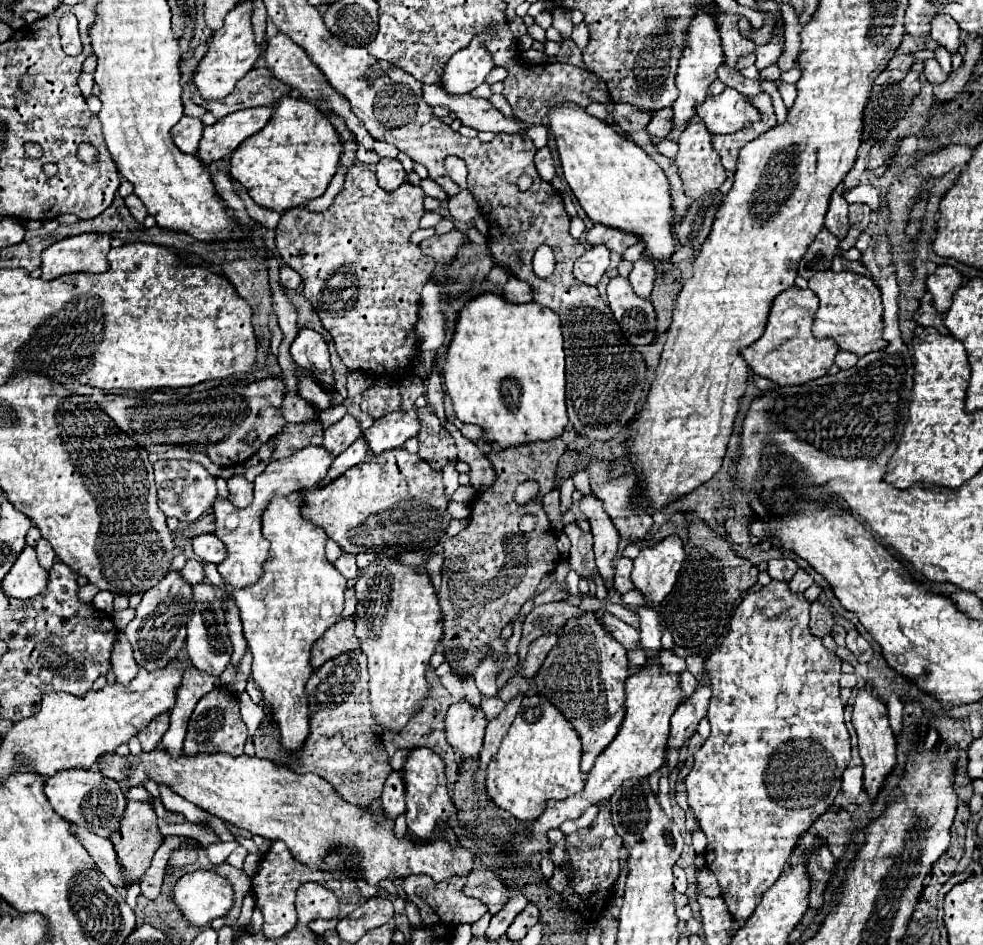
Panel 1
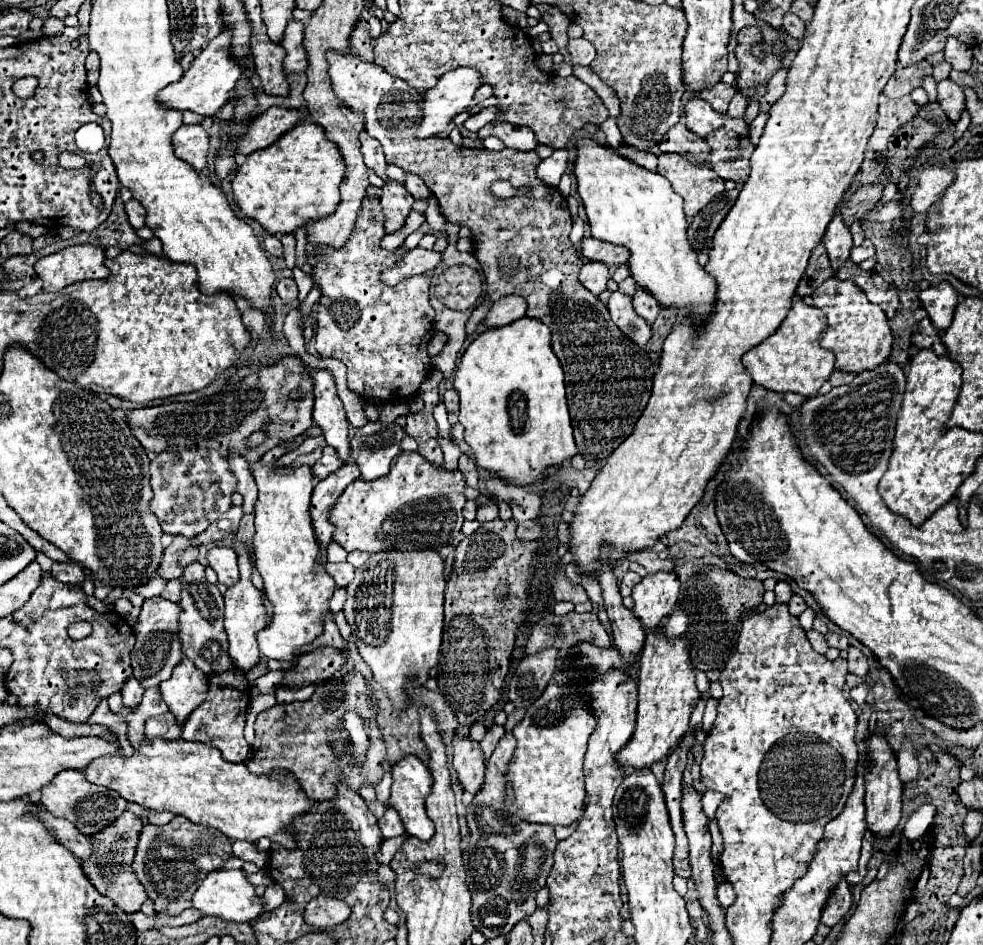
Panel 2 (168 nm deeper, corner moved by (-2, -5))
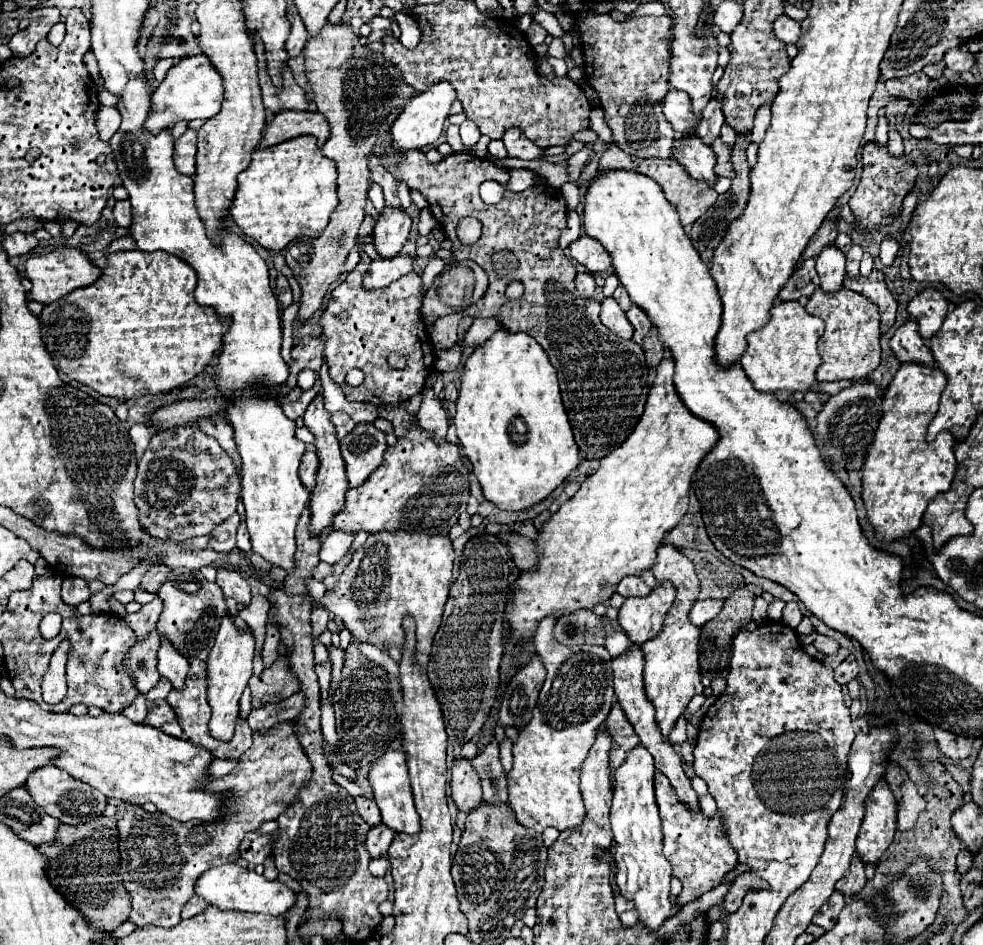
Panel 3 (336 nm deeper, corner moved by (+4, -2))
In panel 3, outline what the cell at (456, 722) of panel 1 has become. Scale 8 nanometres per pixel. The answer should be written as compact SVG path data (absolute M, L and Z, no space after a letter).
M459 757L453 761L451 767L451 797L457 803L459 811L469 813L473 807L477 807L481 799L481 781L477 771L473 769L471 761L465 757Z

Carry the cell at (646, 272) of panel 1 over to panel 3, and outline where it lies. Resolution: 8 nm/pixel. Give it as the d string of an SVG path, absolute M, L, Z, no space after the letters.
M631 305L631 309L627 311L627 319L631 321L633 329L635 329L635 335L633 335L633 341L641 345L643 337L647 335L647 331L651 329L651 321L647 317L647 313L639 307L639 305Z

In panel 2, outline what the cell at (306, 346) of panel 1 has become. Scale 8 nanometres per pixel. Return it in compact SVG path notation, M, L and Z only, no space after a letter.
M311 370L315 382L315 406L313 406L313 422L323 430L325 442L333 446L343 460L343 464L351 462L349 452L349 422L345 418L343 402L337 396L333 376L327 370Z

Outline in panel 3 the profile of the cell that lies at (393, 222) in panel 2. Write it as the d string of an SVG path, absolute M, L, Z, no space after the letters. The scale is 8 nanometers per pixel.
M383 207L373 229L373 245L381 257L391 257L401 251L409 237L411 217L401 207Z

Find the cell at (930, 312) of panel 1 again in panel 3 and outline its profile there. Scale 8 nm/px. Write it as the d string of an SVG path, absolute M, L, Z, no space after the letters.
M909 319L907 323L903 323L895 335L891 337L889 341L895 357L901 361L901 363L907 363L907 361L917 361L921 365L927 365L927 367L935 367L935 359L933 359L933 353L931 349L925 345L925 341L921 339L919 335L919 325L915 319Z

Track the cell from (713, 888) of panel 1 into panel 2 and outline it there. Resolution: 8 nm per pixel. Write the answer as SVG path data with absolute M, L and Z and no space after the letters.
M723 882L719 888L717 888L717 900L723 908L729 908L733 902L735 902L735 890L729 882Z

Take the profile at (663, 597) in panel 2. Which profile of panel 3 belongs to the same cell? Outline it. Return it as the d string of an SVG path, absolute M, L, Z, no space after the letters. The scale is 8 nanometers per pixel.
M663 581L653 587L649 595L629 597L619 609L619 625L633 643L645 643L653 639L661 627L665 613L675 599L675 587Z

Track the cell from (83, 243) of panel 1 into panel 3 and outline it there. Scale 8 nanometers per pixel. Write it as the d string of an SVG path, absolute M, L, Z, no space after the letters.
M57 247L55 251L51 251L47 255L29 257L27 263L25 263L25 269L27 269L29 281L33 283L29 295L31 295L31 299L35 299L35 301L39 301L43 305L57 301L61 295L67 295L69 291L73 291L77 287L95 283L99 279L99 275L101 275L101 269L95 267L89 261L87 253L83 253L77 247Z

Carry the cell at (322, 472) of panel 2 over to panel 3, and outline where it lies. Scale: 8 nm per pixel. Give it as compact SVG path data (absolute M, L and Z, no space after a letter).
M307 451L301 459L301 467L299 467L299 475L305 483L305 487L309 487L309 491L315 487L317 483L317 471L319 471L319 459L315 451Z

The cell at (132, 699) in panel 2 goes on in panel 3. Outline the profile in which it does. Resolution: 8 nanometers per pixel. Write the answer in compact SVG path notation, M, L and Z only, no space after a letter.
M139 693L137 697L135 697L135 701L127 707L127 709L123 709L123 713L131 719L131 721L135 721L135 723L143 723L143 719L145 719L145 715L147 715L147 705L145 705L147 701L145 701L145 695L143 693Z

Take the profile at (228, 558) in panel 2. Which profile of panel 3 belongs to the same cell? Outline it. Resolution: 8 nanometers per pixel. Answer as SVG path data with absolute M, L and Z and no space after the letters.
M217 567L215 583L221 587L225 597L233 597L237 603L249 603L251 601L251 589L249 589L247 581L235 569Z

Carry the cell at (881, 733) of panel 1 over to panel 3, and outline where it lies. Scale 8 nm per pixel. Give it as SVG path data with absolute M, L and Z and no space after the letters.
M885 779L865 799L865 817L857 837L857 853L865 863L879 863L897 829L897 803Z

